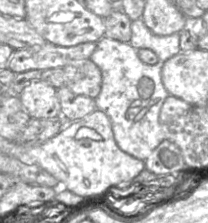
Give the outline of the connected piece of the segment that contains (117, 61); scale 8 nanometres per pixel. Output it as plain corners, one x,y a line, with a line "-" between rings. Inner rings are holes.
142,18
131,23
131,40
123,43
104,36
96,44
91,60
102,73
102,88
95,99
96,108
110,119
114,138
125,153
145,161
153,150
165,140
160,125
160,111
169,96
162,82
162,68
171,57
181,52
180,33
158,36
151,32
-
138,49
150,49
158,56
155,65
142,62

